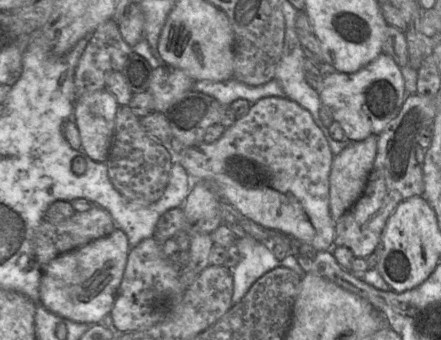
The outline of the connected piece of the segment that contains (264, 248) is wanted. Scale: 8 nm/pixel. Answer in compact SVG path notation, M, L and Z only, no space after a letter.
M246 236L237 238L235 246L240 254L240 261L232 269L234 290L233 305L239 303L253 283L265 273L278 268L289 268L303 277L305 272L296 257L289 253L283 260L278 260L269 248L270 243L257 241Z

